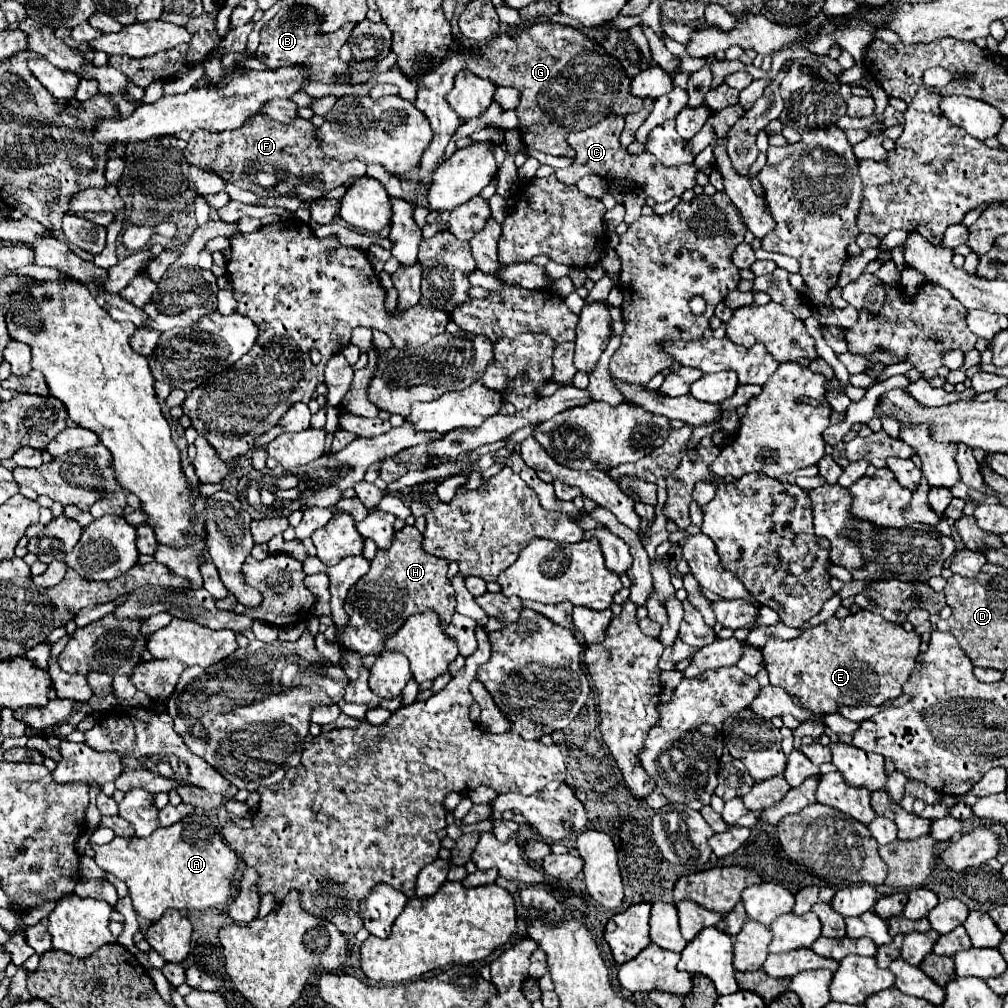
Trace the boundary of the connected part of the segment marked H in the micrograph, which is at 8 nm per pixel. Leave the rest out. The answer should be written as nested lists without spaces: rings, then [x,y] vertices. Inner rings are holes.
[[[404,526],[396,532],[390,550],[378,550],[370,570],[350,588],[346,610],[350,624],[340,638],[346,648],[360,656],[380,654],[384,650],[384,640],[412,614],[436,610],[442,624],[448,626],[456,612],[456,594],[448,584],[448,562],[424,552],[422,534],[414,526]]]

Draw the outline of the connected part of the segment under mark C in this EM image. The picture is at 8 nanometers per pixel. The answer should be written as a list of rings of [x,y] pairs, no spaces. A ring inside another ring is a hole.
[[[610,114],[598,126],[592,126],[588,130],[580,130],[580,132],[572,132],[568,136],[568,144],[576,150],[574,164],[570,168],[556,170],[554,172],[556,178],[560,182],[564,182],[564,184],[576,184],[586,174],[598,174],[598,176],[605,179],[609,184],[629,185],[630,182],[636,187],[642,186],[642,190],[646,192],[646,196],[652,196],[656,202],[668,202],[672,196],[680,196],[684,190],[696,186],[696,168],[692,168],[692,166],[666,168],[650,152],[642,152],[638,156],[628,154],[618,144],[618,136],[620,136],[624,125],[624,116]]]

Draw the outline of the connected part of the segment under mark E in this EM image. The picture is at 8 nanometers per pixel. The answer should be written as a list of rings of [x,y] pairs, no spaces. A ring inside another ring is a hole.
[[[858,610],[842,620],[830,618],[810,630],[804,630],[798,638],[784,640],[770,636],[766,646],[762,648],[764,654],[764,668],[768,670],[770,684],[784,688],[790,696],[798,696],[804,708],[826,716],[836,712],[838,706],[880,706],[882,702],[896,698],[902,694],[908,676],[920,668],[918,654],[920,654],[920,636],[916,632],[906,632],[900,624],[884,620],[884,616],[876,616],[866,610]]]

